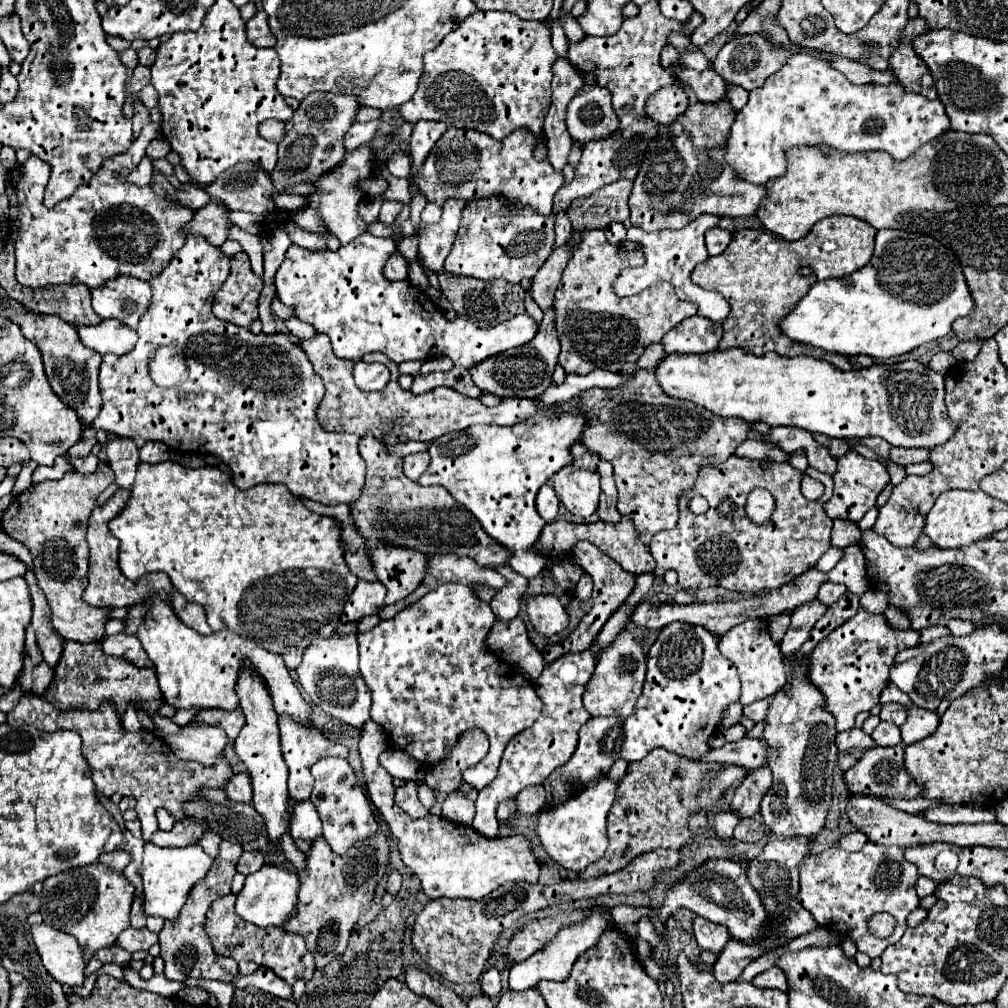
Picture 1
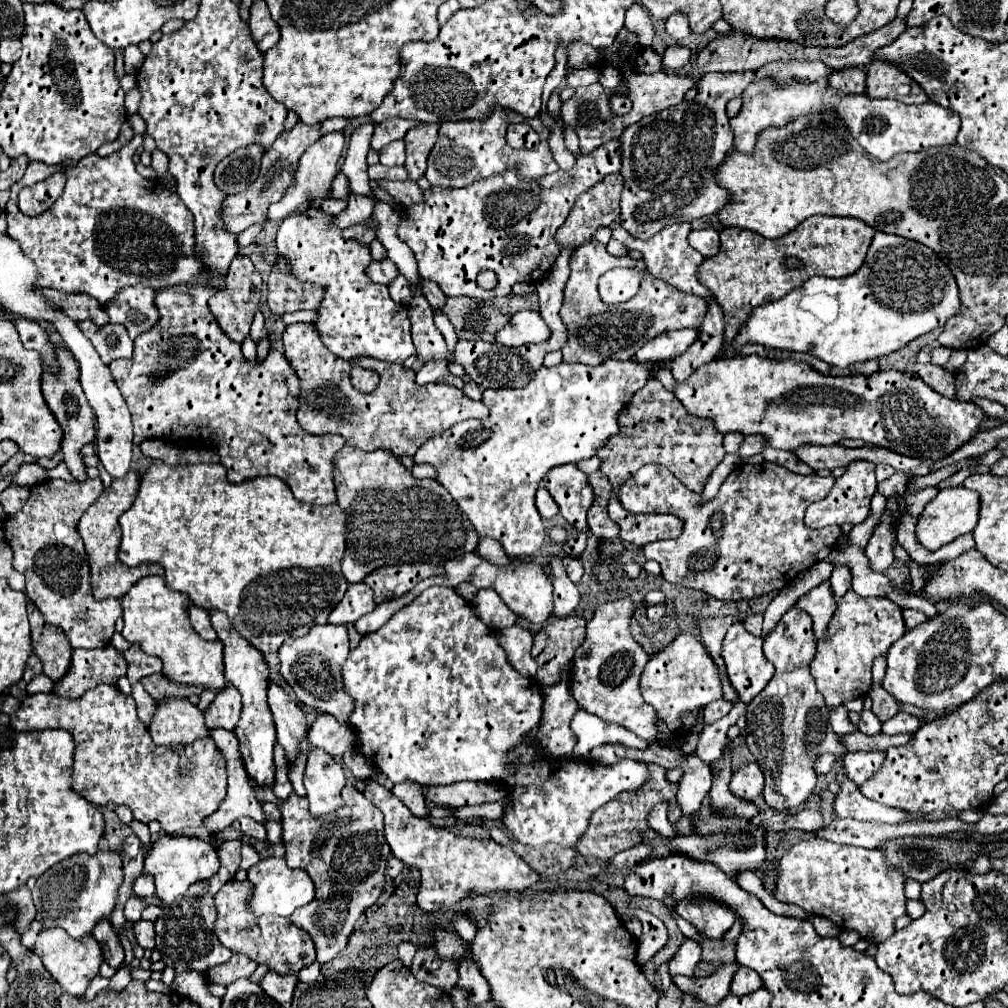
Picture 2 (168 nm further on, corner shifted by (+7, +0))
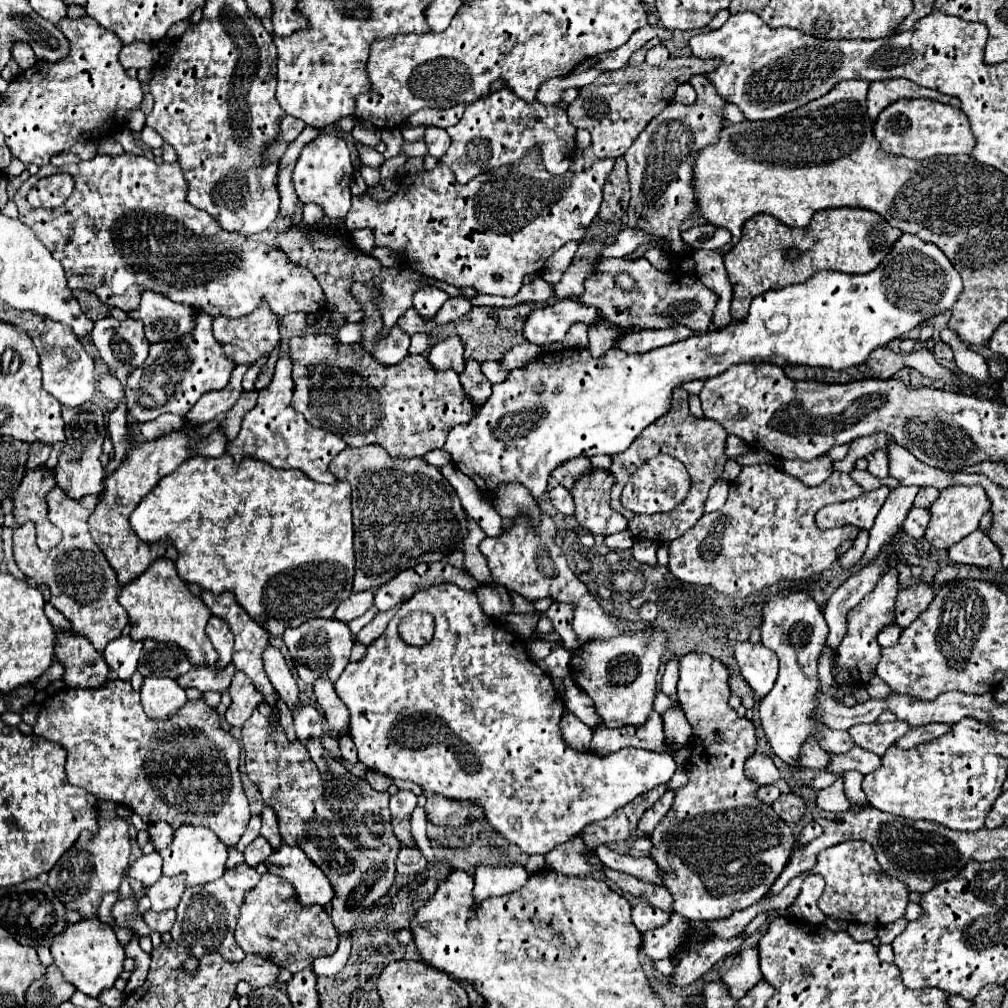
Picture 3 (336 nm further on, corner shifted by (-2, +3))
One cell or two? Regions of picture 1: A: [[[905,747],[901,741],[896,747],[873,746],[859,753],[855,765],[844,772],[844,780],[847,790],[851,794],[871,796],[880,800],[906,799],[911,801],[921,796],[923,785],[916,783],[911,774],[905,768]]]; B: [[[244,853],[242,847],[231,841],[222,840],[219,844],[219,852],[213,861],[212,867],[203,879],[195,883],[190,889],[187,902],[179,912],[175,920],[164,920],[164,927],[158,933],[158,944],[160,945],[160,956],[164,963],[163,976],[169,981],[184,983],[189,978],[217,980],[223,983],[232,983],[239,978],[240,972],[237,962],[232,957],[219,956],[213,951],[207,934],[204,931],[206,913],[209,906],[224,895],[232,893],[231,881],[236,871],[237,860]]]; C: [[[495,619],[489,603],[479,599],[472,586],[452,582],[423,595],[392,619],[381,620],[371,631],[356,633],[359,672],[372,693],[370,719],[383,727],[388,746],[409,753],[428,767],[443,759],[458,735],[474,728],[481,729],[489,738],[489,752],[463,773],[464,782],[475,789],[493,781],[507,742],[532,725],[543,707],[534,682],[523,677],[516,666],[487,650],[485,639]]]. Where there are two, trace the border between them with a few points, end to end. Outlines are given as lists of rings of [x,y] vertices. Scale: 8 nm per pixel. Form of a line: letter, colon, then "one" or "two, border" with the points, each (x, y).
A: one
B: one
C: one

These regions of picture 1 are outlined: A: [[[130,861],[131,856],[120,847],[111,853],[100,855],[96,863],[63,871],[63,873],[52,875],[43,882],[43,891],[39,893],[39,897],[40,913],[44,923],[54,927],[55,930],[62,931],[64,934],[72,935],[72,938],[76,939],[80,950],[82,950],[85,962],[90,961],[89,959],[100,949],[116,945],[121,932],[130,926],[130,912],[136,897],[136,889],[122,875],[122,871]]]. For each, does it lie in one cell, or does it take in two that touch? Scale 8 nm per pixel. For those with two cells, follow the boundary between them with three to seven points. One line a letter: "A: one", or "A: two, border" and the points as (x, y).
A: two, border (97, 862), (105, 864), (112, 870), (121, 873)

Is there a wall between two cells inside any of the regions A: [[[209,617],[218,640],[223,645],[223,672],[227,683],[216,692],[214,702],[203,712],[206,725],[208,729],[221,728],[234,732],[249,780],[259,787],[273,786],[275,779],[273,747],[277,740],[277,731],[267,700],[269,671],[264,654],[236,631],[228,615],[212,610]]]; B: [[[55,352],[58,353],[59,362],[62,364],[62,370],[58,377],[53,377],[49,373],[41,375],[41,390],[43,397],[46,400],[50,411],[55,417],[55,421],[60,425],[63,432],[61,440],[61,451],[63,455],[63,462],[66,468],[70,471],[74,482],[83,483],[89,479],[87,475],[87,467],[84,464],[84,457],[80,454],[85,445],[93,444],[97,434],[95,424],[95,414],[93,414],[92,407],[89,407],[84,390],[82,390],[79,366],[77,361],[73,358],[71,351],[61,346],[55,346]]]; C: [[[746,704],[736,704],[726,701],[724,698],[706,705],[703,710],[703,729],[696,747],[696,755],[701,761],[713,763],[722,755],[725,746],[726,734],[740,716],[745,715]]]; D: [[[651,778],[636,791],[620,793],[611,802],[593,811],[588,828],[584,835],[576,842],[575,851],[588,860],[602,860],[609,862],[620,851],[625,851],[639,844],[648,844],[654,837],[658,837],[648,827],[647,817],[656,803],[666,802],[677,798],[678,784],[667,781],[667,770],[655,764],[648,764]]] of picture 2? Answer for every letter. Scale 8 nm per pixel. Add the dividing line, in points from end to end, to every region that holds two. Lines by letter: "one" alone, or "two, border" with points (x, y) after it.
A: two, border (227, 682), (239, 693), (241, 703), (240, 716), (233, 731)
B: one
C: two, border (733, 704), (725, 715), (705, 724)
D: one

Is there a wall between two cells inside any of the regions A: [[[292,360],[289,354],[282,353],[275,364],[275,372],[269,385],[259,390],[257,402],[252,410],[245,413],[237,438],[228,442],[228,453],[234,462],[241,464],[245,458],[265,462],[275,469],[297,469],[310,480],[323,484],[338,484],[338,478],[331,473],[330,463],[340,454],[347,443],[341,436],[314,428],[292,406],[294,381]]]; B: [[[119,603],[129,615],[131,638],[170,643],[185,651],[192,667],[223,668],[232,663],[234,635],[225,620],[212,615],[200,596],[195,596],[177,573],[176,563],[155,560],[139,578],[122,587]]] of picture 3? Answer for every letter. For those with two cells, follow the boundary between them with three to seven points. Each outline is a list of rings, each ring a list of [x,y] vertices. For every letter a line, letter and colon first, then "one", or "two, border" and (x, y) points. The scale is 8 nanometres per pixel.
A: one
B: two, border (211, 614), (206, 621), (205, 633), (217, 652), (215, 666)

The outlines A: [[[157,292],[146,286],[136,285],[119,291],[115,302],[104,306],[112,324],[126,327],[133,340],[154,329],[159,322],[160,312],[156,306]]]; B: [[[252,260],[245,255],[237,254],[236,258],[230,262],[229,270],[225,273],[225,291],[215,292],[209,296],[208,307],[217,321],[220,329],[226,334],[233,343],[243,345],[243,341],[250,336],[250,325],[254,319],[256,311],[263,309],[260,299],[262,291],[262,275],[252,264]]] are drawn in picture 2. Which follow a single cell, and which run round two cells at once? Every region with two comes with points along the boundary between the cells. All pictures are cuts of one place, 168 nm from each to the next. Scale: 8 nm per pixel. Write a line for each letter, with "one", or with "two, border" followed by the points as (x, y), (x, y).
A: one
B: one

